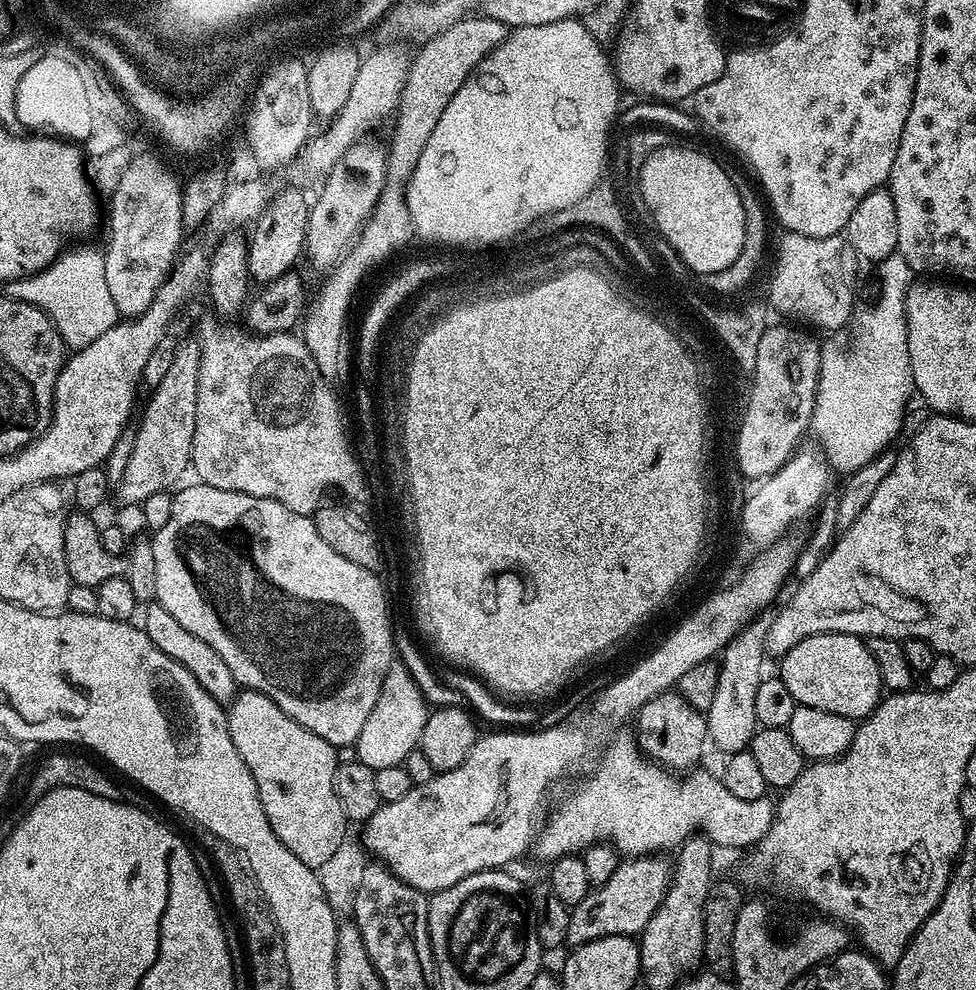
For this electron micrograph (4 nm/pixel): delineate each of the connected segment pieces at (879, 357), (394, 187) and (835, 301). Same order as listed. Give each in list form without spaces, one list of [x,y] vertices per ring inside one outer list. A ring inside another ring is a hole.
[[[899,254],[888,256],[879,261],[880,297],[873,308],[857,315],[851,321],[852,349],[825,347],[820,354],[820,373],[816,391],[816,409],[812,411],[811,435],[816,435],[815,443],[824,452],[829,469],[836,468],[841,474],[847,474],[866,466],[875,456],[889,447],[888,444],[900,432],[904,424],[904,411],[908,408],[908,399],[914,396],[912,371],[910,370],[910,350],[908,349],[908,331],[906,330],[906,294],[914,283],[914,273]]]
[[[469,14],[464,19],[454,22],[454,26],[446,26],[434,38],[423,41],[419,45],[420,53],[413,55],[408,68],[408,78],[406,86],[400,95],[400,104],[394,113],[396,120],[396,130],[392,134],[392,141],[386,144],[386,176],[382,192],[371,216],[360,229],[359,236],[352,241],[351,248],[340,257],[340,261],[327,273],[324,285],[316,292],[316,301],[307,305],[302,317],[302,339],[304,345],[310,350],[322,378],[333,386],[340,386],[340,383],[353,375],[354,372],[354,320],[352,324],[352,303],[356,300],[356,295],[360,292],[360,287],[364,284],[364,279],[371,272],[376,272],[399,248],[404,248],[408,244],[408,239],[413,239],[414,229],[410,210],[408,209],[408,197],[406,195],[406,181],[414,174],[418,166],[418,158],[422,158],[422,150],[426,142],[430,142],[430,134],[434,134],[434,126],[438,126],[438,118],[442,118],[442,110],[450,106],[450,98],[462,90],[462,86],[472,76],[472,71],[478,67],[492,51],[494,51],[505,38],[509,29],[500,21],[485,16],[483,14]]]
[[[783,233],[770,284],[768,302],[789,321],[816,329],[838,330],[851,321],[859,259],[843,235],[810,238]]]

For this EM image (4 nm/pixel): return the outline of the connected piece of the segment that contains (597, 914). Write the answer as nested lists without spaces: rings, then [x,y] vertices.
[[[656,854],[628,858],[620,862],[607,882],[595,885],[588,891],[586,898],[582,898],[582,902],[571,905],[570,930],[568,931],[567,943],[575,946],[577,944],[585,944],[586,942],[594,942],[603,936],[635,937],[641,933],[665,898],[668,884],[672,880],[672,873],[673,869],[670,867],[669,861],[667,864],[664,858]]]

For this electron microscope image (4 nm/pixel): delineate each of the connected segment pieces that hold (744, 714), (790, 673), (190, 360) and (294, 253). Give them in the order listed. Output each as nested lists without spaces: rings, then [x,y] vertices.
[[[757,618],[745,624],[736,636],[724,647],[718,663],[718,691],[714,693],[714,702],[710,702],[708,711],[708,738],[711,747],[716,747],[723,754],[743,752],[752,743],[752,735],[758,731],[754,714],[754,698],[758,695],[758,686],[765,679],[764,639],[768,633],[769,621]]]
[[[823,632],[798,642],[779,661],[778,675],[786,682],[786,690],[794,694],[797,704],[814,706],[830,714],[842,714],[859,722],[876,709],[882,699],[882,685],[878,662],[870,654],[861,637],[841,632]]]
[[[185,338],[176,346],[174,362],[162,377],[162,382],[151,389],[148,405],[140,416],[124,473],[120,476],[120,500],[124,504],[143,505],[150,494],[172,492],[181,483],[184,471],[189,471],[192,462],[192,439],[194,418],[198,406],[198,370],[200,369],[200,341]]]
[[[292,188],[280,197],[269,199],[262,214],[251,225],[252,236],[248,241],[248,275],[257,285],[263,286],[282,278],[282,274],[297,267],[296,259],[301,259],[304,250],[304,239],[308,233],[309,201],[298,189]]]

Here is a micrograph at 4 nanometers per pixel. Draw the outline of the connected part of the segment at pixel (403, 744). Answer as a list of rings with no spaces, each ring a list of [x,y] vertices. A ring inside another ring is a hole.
[[[401,662],[392,663],[386,670],[386,678],[382,682],[378,702],[374,702],[374,710],[370,710],[370,718],[366,718],[362,726],[362,734],[358,734],[356,739],[357,761],[376,766],[381,762],[405,760],[411,752],[417,751],[422,738],[422,726],[426,726],[429,711],[430,705],[424,699],[422,690],[418,688],[410,670]]]

